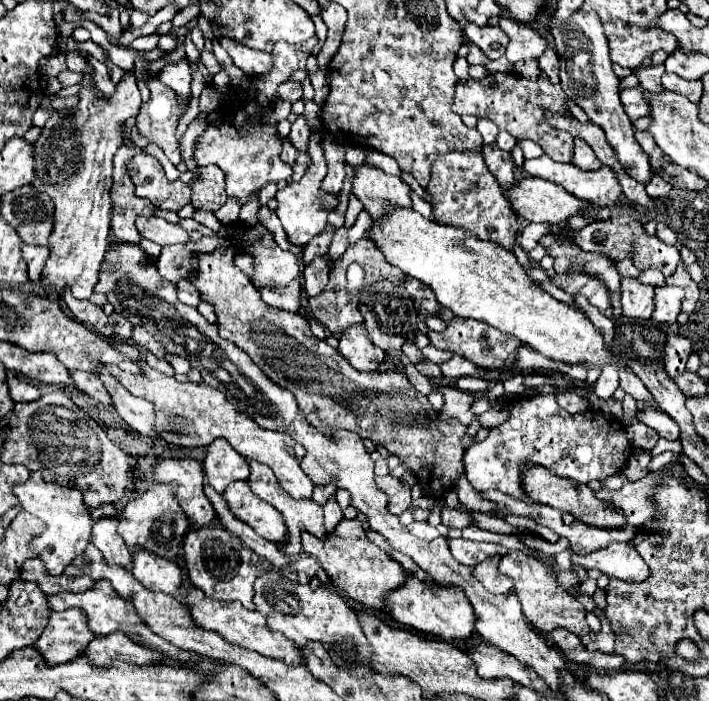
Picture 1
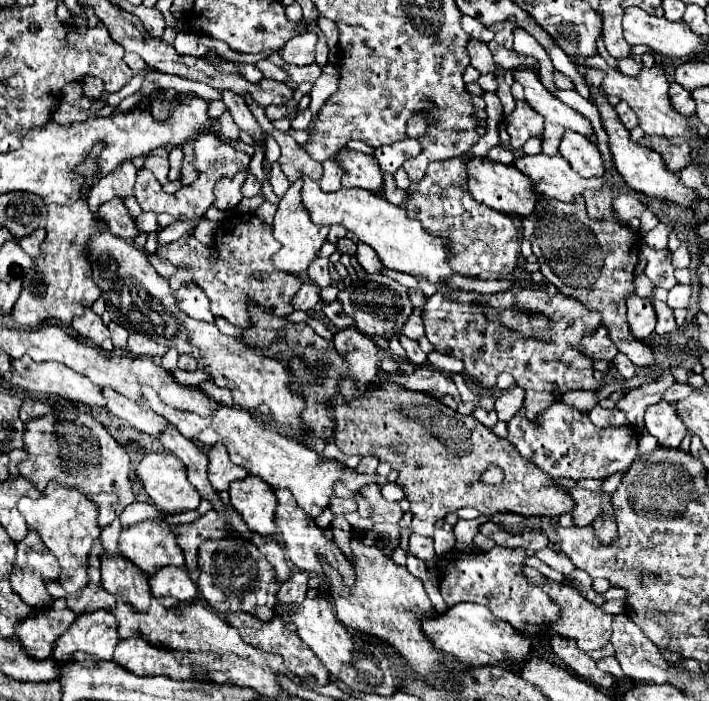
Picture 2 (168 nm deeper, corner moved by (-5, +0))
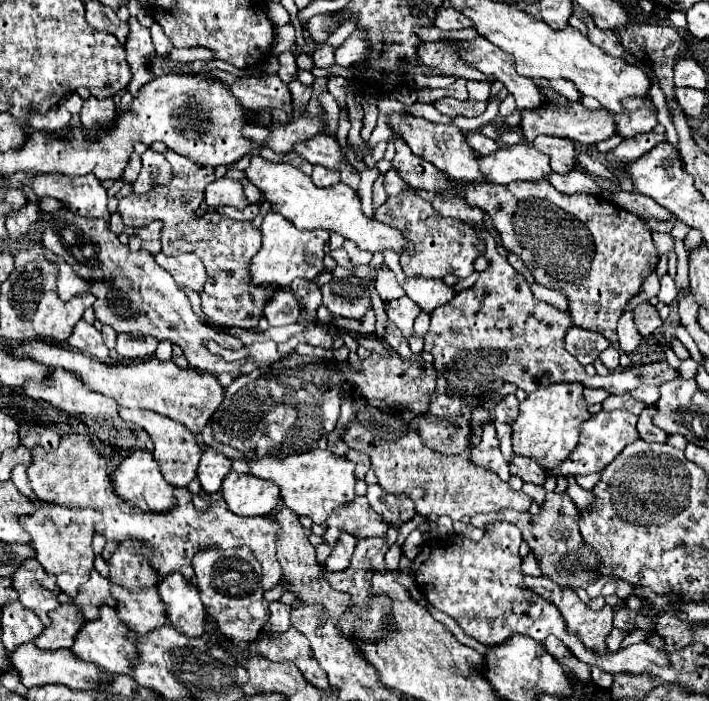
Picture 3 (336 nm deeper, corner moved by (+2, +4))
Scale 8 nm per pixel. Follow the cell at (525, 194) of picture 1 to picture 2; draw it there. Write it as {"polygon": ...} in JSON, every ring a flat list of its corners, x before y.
{"polygon":[[470,159,468,161,468,191,472,197,500,213,508,215,518,215,526,217,534,211,536,205,536,191,530,179,526,179,516,167,512,165,502,165,502,163,492,163,492,159]]}

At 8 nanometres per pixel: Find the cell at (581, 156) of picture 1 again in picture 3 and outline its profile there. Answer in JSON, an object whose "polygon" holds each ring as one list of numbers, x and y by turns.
{"polygon":[[539,135,533,145,551,157,551,167,555,173,571,173,577,165,577,149,575,141,563,139,563,137,549,137,549,135]]}

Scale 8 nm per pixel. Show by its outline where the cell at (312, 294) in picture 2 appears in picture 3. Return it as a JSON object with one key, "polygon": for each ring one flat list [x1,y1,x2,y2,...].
{"polygon":[[279,289,265,307,265,317,271,327,295,323,299,319,299,313,301,313,301,303,291,289]]}

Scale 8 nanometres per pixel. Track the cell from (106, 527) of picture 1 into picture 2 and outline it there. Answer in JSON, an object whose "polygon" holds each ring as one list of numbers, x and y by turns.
{"polygon":[[102,555,102,585,118,601,130,605,134,611,148,611,150,607,150,585,142,571,136,571,132,563,126,563,120,555]]}

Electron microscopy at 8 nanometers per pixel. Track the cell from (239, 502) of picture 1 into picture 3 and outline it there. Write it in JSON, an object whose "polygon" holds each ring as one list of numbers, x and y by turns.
{"polygon":[[235,471,223,479,221,493,229,509,241,517,271,515,281,501,275,483,265,483,263,479,253,479,253,475,239,475]]}

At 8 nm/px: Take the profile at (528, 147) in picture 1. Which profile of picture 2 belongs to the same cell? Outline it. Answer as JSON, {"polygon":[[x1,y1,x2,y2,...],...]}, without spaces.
{"polygon":[[518,67,514,69,514,79,524,87,526,103,544,117,542,151,546,155,558,153,558,145,560,145,564,131,576,131,584,137,590,137,594,133,590,121,582,117,578,111,560,103,552,93,548,93,544,85,540,83,538,75,528,71,526,67]]}

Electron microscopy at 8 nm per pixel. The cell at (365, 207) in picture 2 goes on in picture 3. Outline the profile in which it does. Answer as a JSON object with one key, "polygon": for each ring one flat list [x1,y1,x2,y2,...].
{"polygon":[[259,155,251,159,251,167,245,171,245,175,253,185,263,189,265,199,271,201,271,209,275,213,281,213,285,219,289,219,297,229,321,227,327,231,335,231,343,235,345,239,351,239,353,243,357,243,359,249,369,251,369,253,377,253,377,251,383,253,391,249,397,255,401,253,413,255,413,243,405,235,401,235,397,227,385,225,377,221,375,217,367,217,361,211,357,193,345,183,337,183,333,187,321,189,321,187,315,187,311,177,307,177,301,169,289,163,269,163]]}

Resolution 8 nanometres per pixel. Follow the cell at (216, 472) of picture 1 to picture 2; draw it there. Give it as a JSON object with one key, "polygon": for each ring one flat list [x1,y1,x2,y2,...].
{"polygon":[[214,445,210,451,208,451,208,481,212,483,212,487,216,491,224,491,230,487,232,481,238,481,238,479,244,479,248,475,248,471,244,471,242,467,234,465,226,453,226,447,224,445]]}

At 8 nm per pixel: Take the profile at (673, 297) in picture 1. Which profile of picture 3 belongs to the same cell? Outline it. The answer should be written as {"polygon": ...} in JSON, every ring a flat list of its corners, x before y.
{"polygon":[[641,303,641,305,637,305,637,307,633,309,633,315,635,315,635,325,637,325,637,329,639,329,639,333,641,333,643,337,651,335,651,333,663,323,661,317,659,317,659,313,657,313,657,309,655,309,651,303]]}

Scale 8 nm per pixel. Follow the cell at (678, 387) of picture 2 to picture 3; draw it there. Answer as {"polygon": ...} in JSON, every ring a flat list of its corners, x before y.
{"polygon":[[637,387,631,391,631,395,645,401,647,405,653,405,659,399,659,387]]}

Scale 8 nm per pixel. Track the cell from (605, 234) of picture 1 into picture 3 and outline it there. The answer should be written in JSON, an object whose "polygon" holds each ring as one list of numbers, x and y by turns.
{"polygon":[[661,277,661,291,659,291,659,301,663,303,673,303,677,299,677,289,675,281,671,277]]}

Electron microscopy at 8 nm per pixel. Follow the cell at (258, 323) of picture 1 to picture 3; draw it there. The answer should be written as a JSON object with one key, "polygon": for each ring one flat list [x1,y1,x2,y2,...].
{"polygon":[[353,419,343,435,343,441,347,443,349,449,359,449,363,453,367,453,371,457,371,469,375,471,383,491,393,493,393,495,405,495,415,503,415,511,417,515,425,517,429,513,433,515,447,515,453,521,459,519,467,519,473,517,475,513,495,513,501,509,515,509,515,511,527,511,529,505,533,503,533,499,529,495,525,495,523,491,515,491,509,487,507,481,499,479,497,473,493,473,491,469,479,467,471,461,471,449,473,449,473,441,469,441,469,445,465,447,463,453,459,455,441,455,435,449,429,449,427,445,423,445,421,435,417,429,409,429,403,433,397,433,395,439,393,437,379,437,375,435,367,423,361,423,359,419]]}

